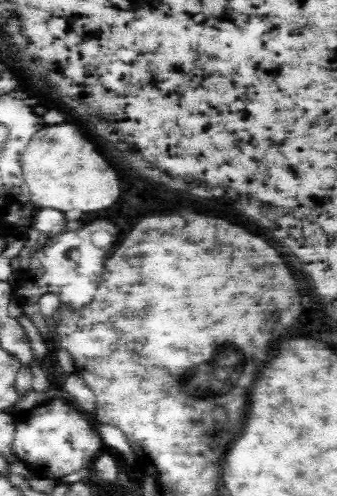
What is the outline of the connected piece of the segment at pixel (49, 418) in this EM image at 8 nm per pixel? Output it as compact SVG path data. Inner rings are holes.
M56 398L44 406L28 410L24 416L16 420L10 452L16 454L20 462L28 464L34 476L60 480L62 476L76 474L82 468L86 468L92 474L90 466L102 448L100 440L102 438L94 432L94 428L86 418L82 418L76 410L72 410L62 400Z

